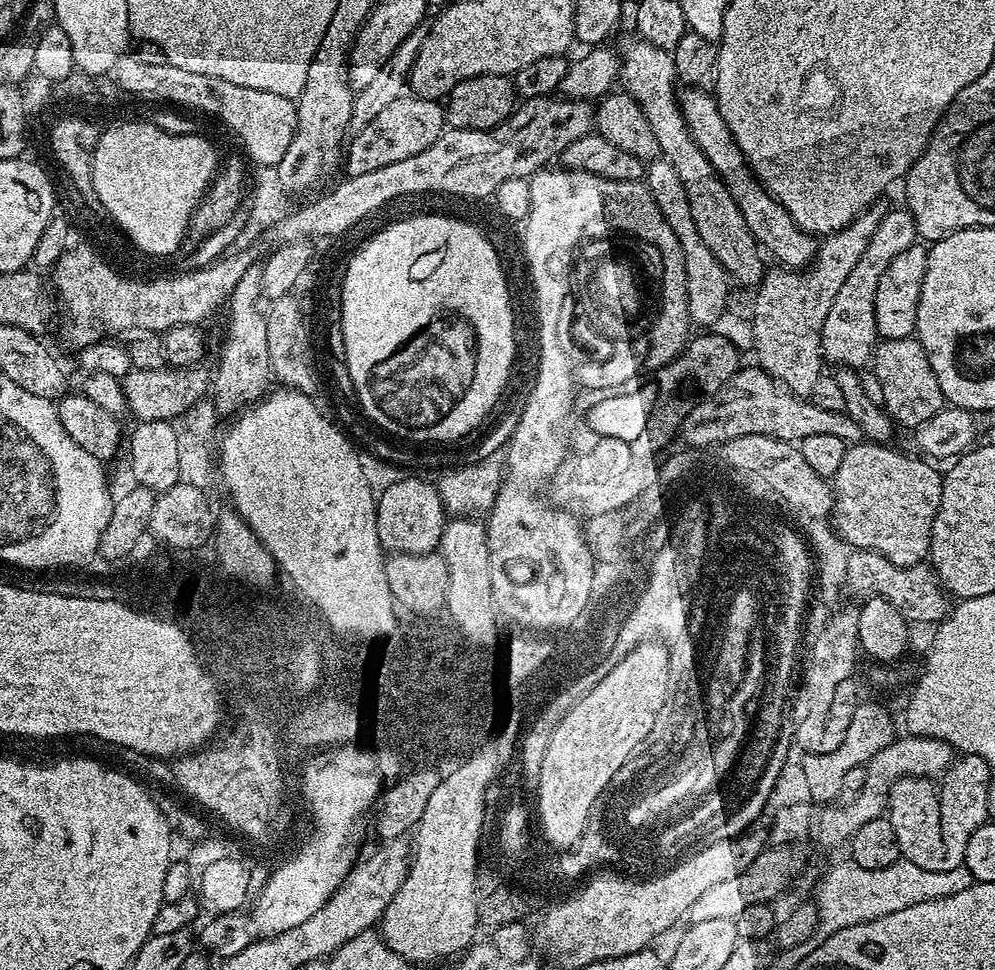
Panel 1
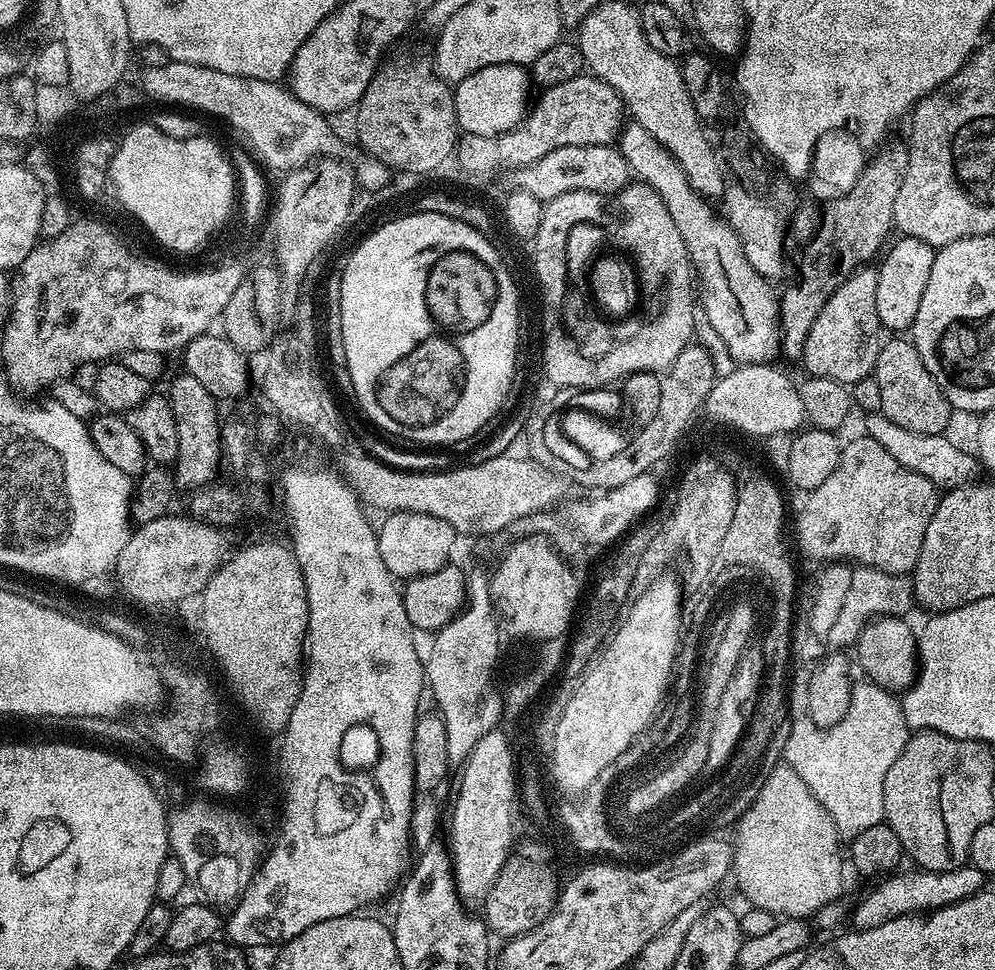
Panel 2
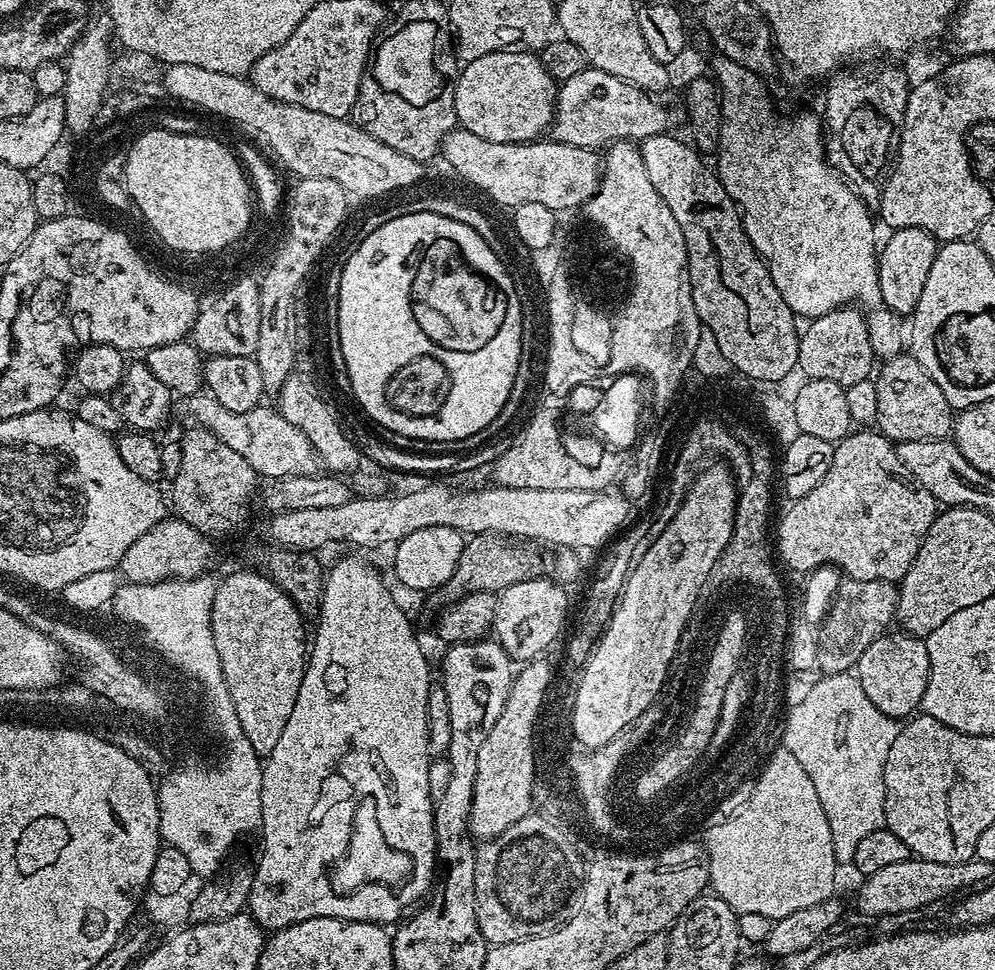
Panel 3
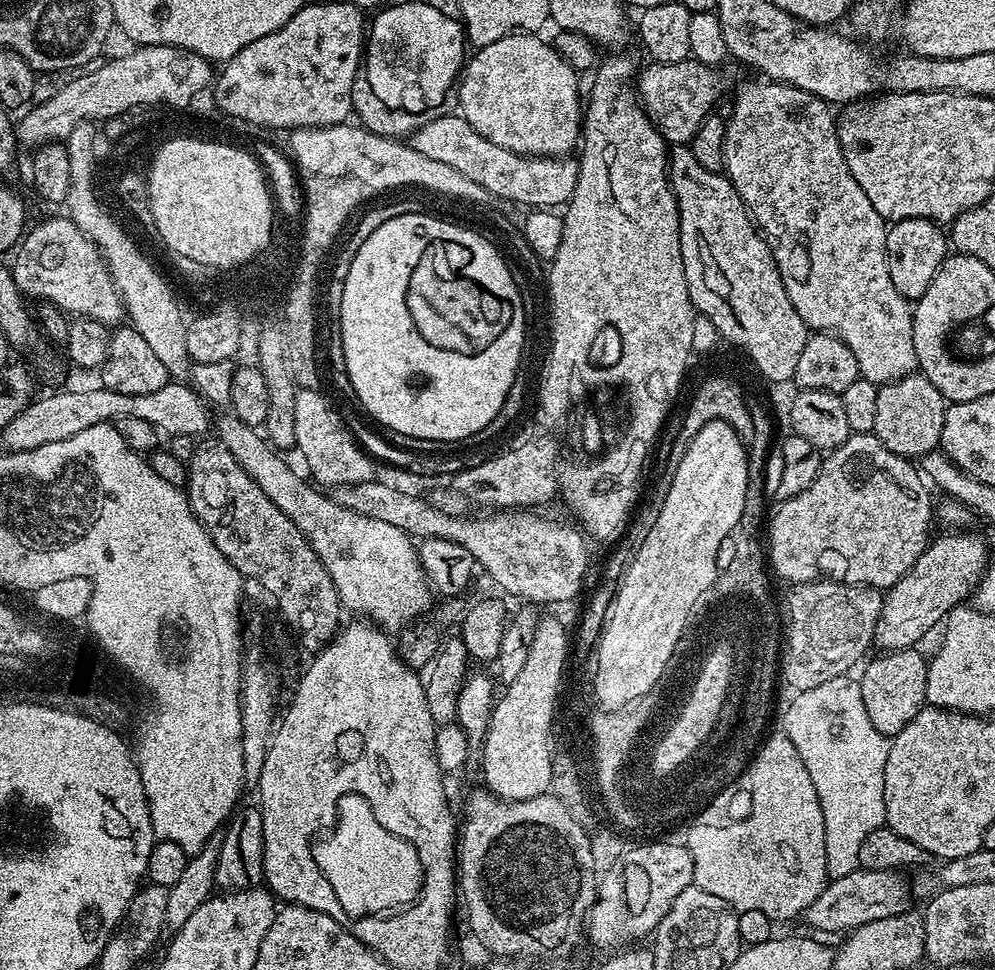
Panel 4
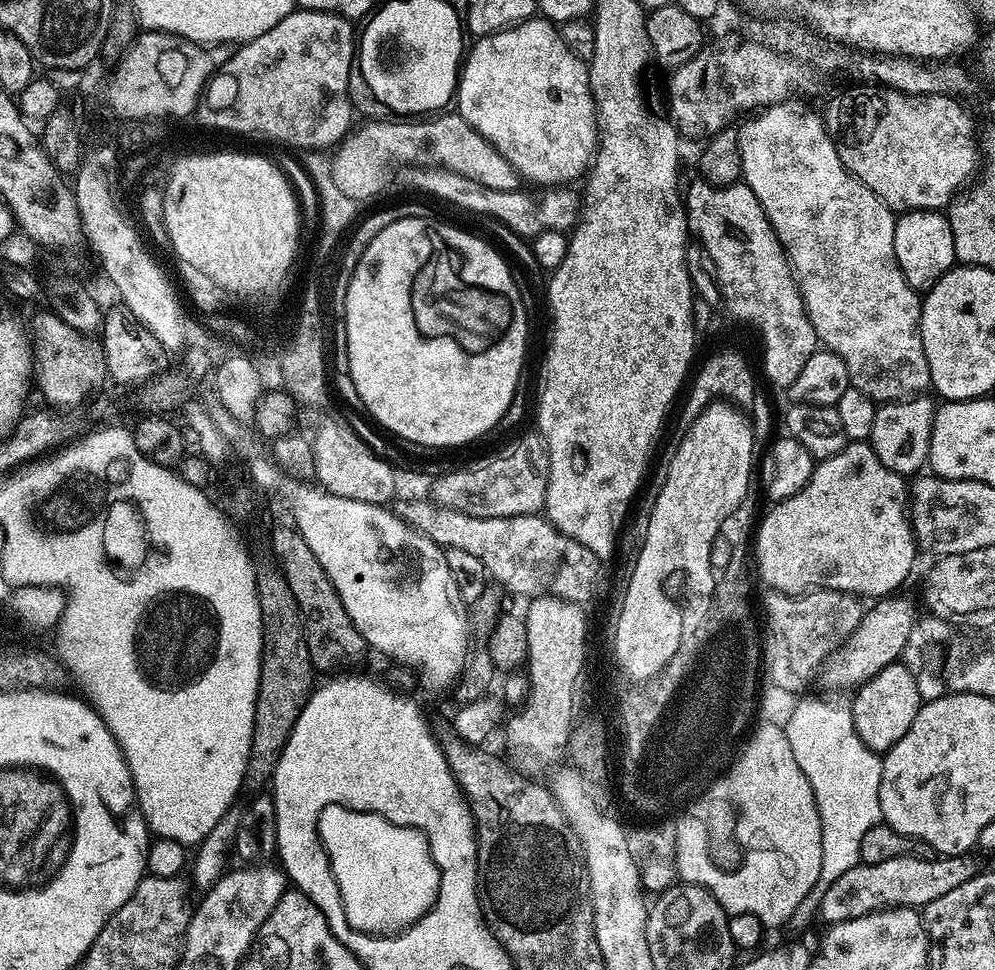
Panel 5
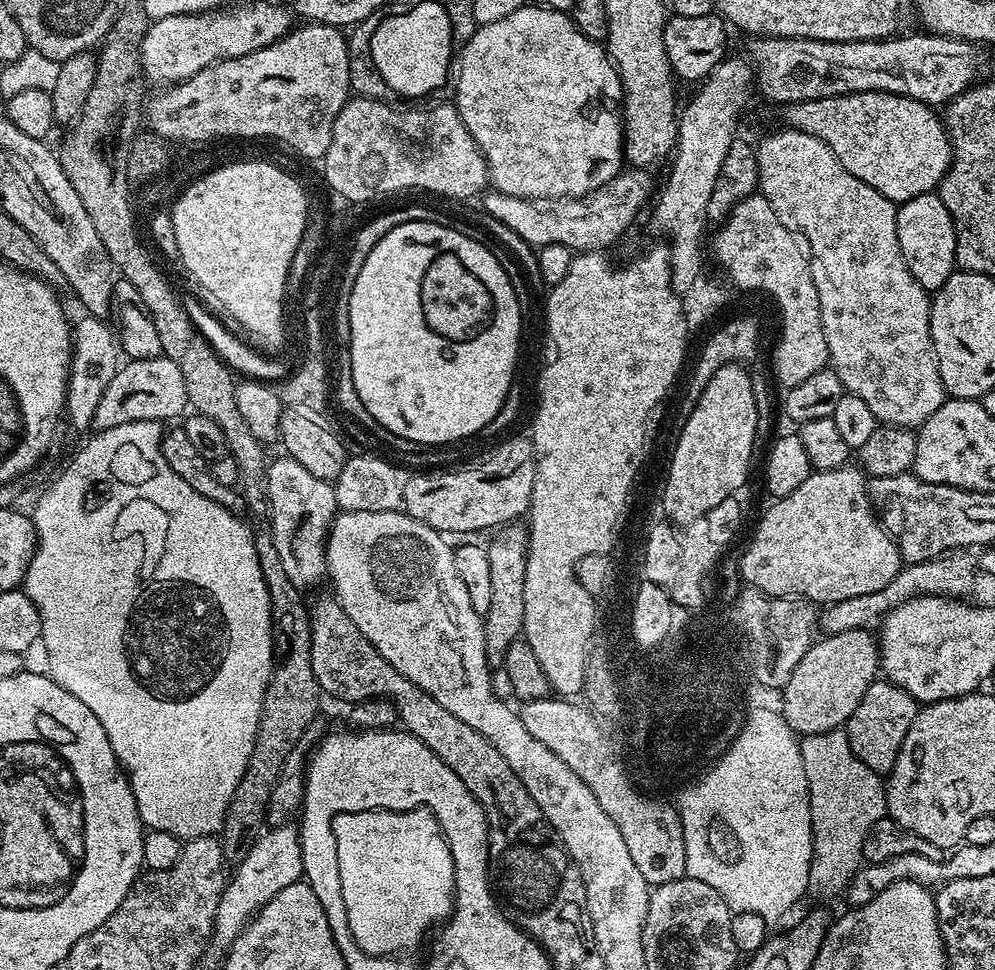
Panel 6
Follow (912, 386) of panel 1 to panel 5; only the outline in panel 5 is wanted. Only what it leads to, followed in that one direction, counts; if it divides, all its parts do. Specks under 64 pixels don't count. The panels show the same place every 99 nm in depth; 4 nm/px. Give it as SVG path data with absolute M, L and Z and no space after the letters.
M920 394L915 398L884 402L874 414L874 430L870 437L874 454L878 454L878 462L882 462L882 466L905 478L915 477L928 463L930 434L937 409L937 405L931 404L928 398Z

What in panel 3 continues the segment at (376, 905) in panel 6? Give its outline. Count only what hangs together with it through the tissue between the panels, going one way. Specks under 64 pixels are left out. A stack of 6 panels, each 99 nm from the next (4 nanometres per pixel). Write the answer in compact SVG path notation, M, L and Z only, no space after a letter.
M361 797L352 819L351 838L347 850L333 865L329 873L332 888L340 895L347 895L352 891L359 891L359 888L364 884L396 886L409 875L409 872L410 861L407 854L394 850L386 842L386 838L382 834L382 826L378 826L378 814L376 813L374 798Z

